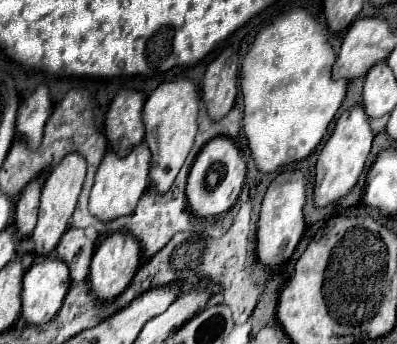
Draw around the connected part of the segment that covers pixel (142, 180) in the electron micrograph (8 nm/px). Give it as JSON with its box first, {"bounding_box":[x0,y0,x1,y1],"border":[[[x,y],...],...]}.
{"bounding_box":[89,142,151,220],"border":[[[145,142],[133,146],[127,156],[119,156],[117,152],[107,152],[101,160],[101,166],[95,174],[95,184],[89,196],[89,210],[95,214],[99,220],[113,220],[119,216],[127,216],[135,210],[137,200],[149,186],[149,162],[151,154]]]}

